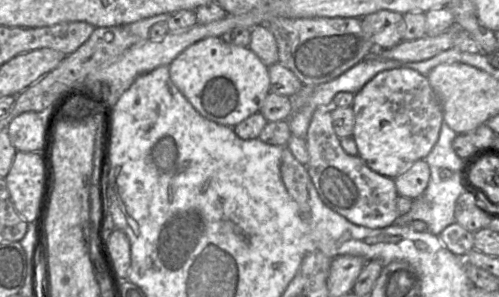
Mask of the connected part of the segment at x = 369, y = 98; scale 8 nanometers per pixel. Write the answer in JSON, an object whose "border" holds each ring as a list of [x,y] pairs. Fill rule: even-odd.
{"border":[[[394,68],[379,72],[354,95],[354,130],[352,138],[358,148],[358,156],[370,169],[395,179],[414,162],[423,160],[438,141],[444,122],[442,106],[426,76],[410,68]]]}

